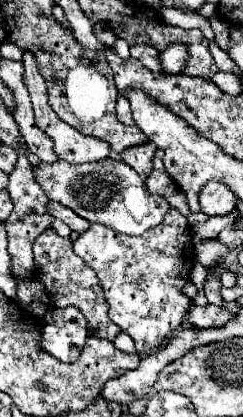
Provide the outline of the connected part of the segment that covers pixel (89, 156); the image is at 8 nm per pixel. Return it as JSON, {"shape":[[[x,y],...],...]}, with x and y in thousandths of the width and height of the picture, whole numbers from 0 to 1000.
{"shape":[[[99,122],[99,204],[123,218],[132,233],[132,252],[140,252],[140,281],[148,281],[148,305],[165,305],[222,343],[222,362],[239,372],[239,381],[288,391],[288,396],[337,396],[337,391],[387,391],[387,386],[428,386],[453,372],[453,348],[436,338],[362,329],[362,324],[329,324],[305,305],[288,305],[280,295],[263,295],[198,252],[198,228],[189,228],[189,199],[173,189],[173,180],[156,175],[148,161],[148,137],[132,132],[132,122]]]}

